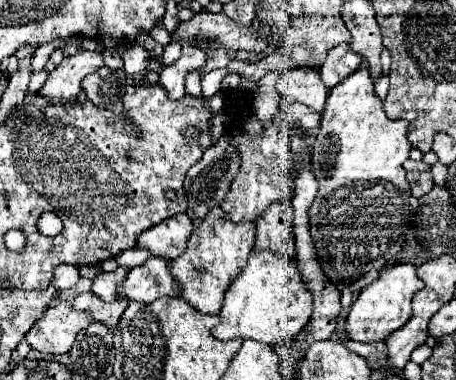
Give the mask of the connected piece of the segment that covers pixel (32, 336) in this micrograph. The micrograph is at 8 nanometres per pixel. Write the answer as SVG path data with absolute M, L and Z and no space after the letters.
M60 301L54 307L48 307L46 313L32 325L26 333L26 341L32 349L46 355L68 353L78 331L92 323L90 313L82 313L72 307L70 301Z

